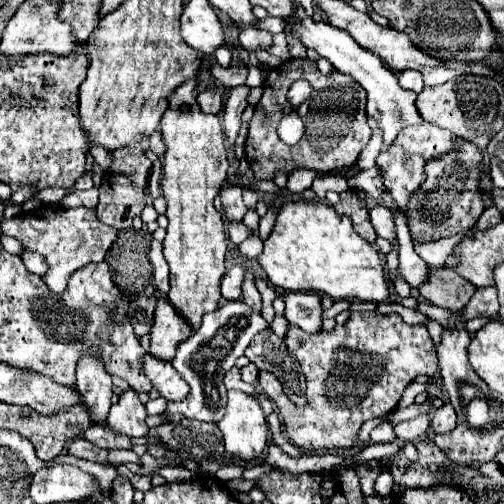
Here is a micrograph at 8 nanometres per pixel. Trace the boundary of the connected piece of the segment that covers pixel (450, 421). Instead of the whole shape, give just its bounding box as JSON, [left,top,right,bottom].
[431,404,457,434]

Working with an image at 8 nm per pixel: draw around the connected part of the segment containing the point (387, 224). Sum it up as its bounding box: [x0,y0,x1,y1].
[371,205,397,246]

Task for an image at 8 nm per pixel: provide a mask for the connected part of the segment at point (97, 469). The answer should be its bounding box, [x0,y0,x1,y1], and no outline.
[79,460,117,492]

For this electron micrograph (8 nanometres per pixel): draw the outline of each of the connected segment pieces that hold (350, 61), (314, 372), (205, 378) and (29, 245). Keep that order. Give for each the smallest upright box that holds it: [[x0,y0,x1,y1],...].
[[285,6,421,144],[258,312,437,452],[167,300,269,422],[1,206,119,292]]

